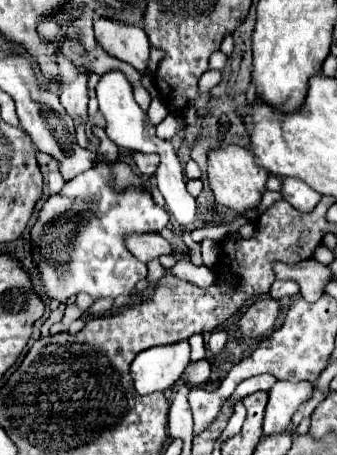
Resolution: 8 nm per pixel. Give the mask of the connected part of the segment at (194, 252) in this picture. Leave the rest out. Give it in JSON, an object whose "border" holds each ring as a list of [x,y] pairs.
{"border":[[[184,230],[180,238],[182,238],[182,242],[184,242],[184,244],[186,244],[186,247],[188,247],[189,249],[191,262],[195,264],[196,266],[202,266],[203,261],[201,257],[200,244],[194,242],[194,240],[190,238],[190,230]]]}

